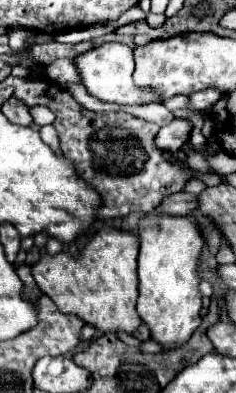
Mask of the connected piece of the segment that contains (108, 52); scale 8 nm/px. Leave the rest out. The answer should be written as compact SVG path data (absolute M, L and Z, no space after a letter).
M105 43L97 49L87 51L85 55L73 59L75 65L79 67L81 79L85 89L89 91L89 95L101 99L101 101L109 101L109 103L119 103L119 105L147 105L147 103L161 103L165 105L169 111L177 111L177 109L187 109L189 99L185 95L179 97L171 97L171 99L159 99L151 89L143 89L137 87L133 83L133 69L135 69L135 61L133 61L133 49L121 43Z

